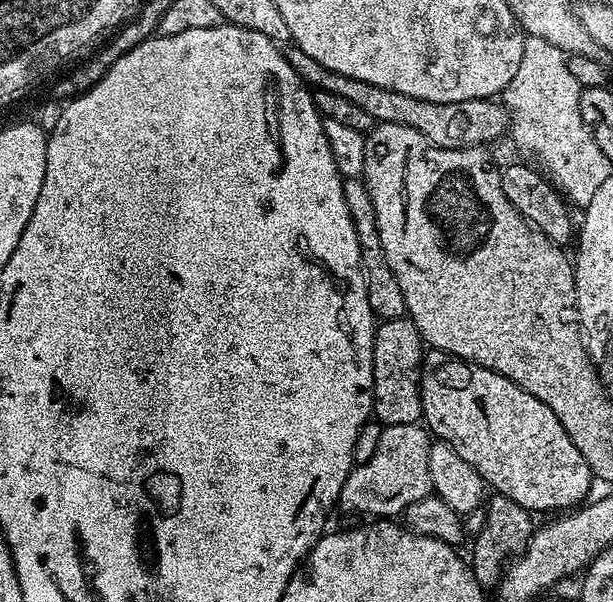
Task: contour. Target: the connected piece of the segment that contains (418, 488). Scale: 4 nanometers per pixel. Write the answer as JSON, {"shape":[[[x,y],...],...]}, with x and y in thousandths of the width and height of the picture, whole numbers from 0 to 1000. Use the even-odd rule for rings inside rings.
{"shape":[[[644,704],[626,709],[612,743],[612,757],[571,781],[551,827],[555,847],[599,854],[604,860],[641,860],[656,855],[670,837],[701,826],[706,821],[701,739],[703,723],[692,706]]]}

